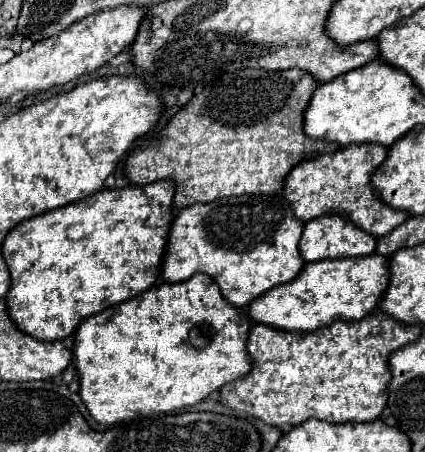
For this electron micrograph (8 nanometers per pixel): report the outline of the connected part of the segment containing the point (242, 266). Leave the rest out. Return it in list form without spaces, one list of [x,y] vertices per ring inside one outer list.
[[[280,194],[230,196],[208,204],[192,204],[174,216],[160,278],[182,282],[196,272],[208,274],[232,306],[244,308],[258,294],[290,282],[302,270],[304,262],[298,254],[302,226]]]

